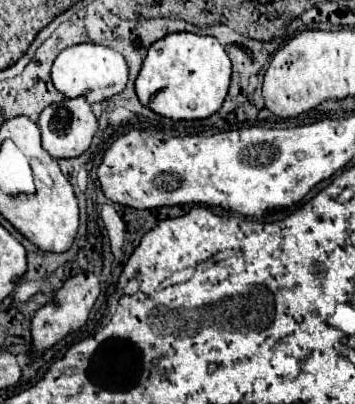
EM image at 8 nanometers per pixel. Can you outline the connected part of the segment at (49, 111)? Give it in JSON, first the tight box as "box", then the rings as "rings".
{"box":[37,97,97,159],"rings":[[[83,97],[75,99],[63,99],[61,103],[49,105],[41,111],[37,125],[41,129],[41,141],[43,149],[53,157],[53,159],[63,159],[63,157],[79,157],[85,153],[91,145],[91,139],[97,131],[97,119],[91,113],[89,103]]]}

